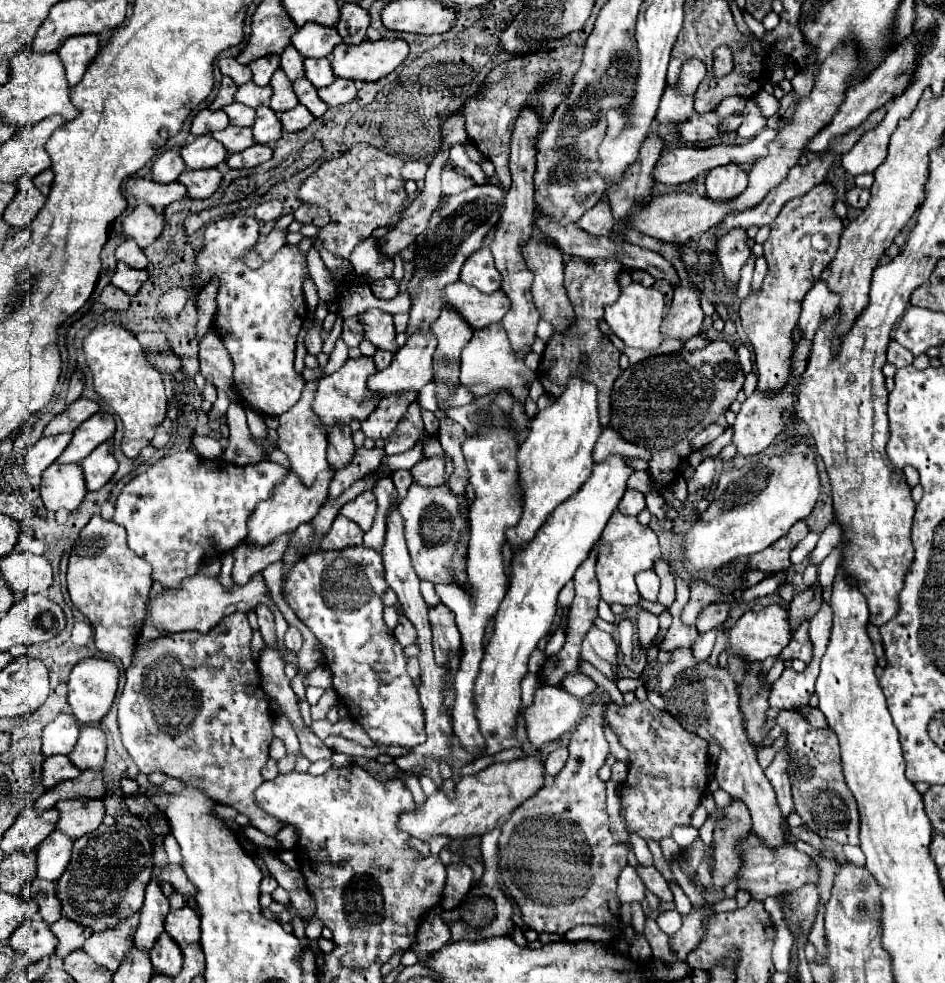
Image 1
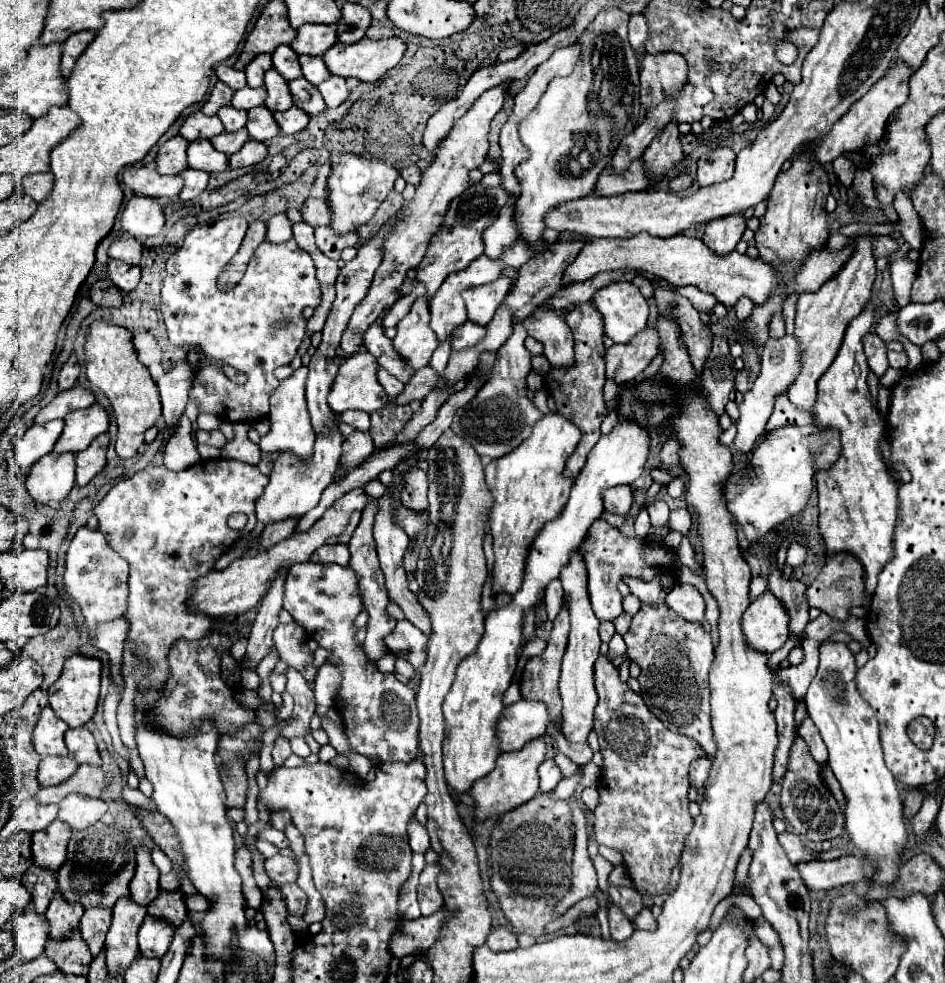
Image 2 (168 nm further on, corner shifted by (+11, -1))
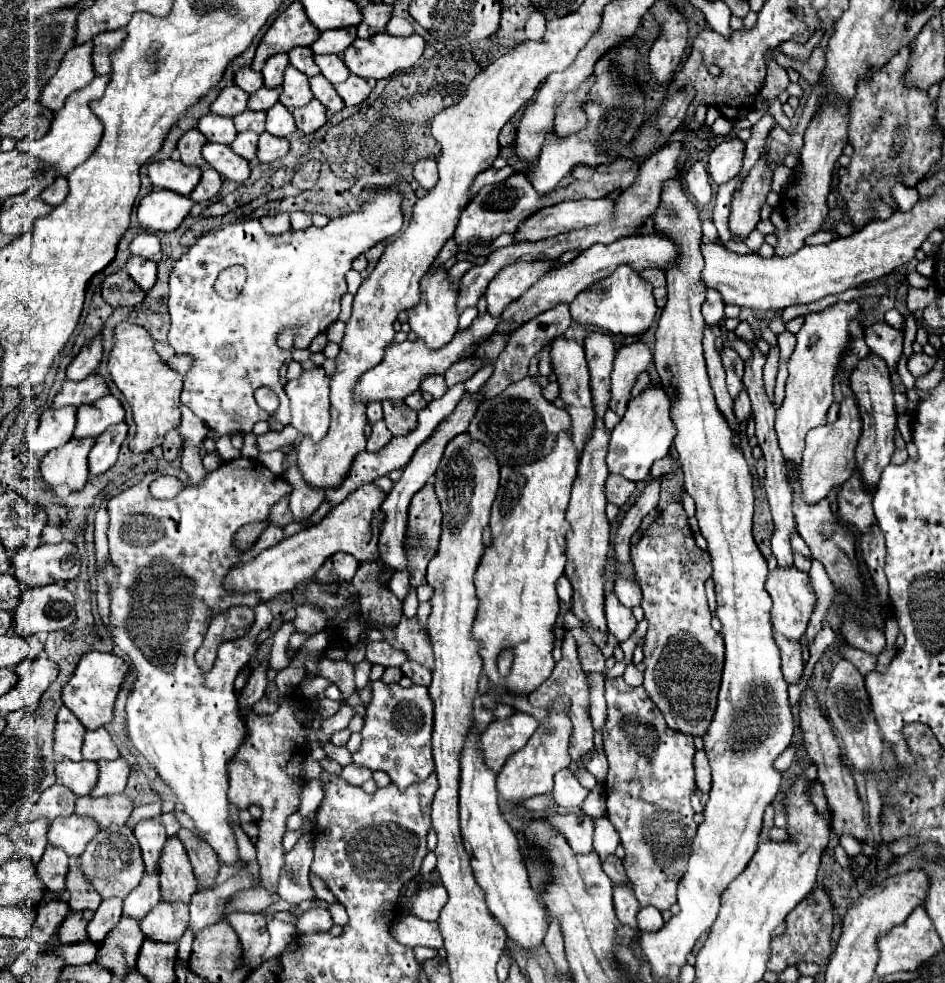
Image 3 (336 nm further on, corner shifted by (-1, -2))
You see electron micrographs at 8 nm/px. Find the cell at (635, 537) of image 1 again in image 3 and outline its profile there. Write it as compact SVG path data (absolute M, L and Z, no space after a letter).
M610 590L606 594L606 620L608 620L608 630L620 642L624 642L636 628L636 620L632 616L632 610L626 608L624 604L620 604L614 590Z

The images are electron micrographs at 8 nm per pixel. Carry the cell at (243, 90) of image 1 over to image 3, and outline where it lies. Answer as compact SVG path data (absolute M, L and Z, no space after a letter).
M264 86L258 92L250 94L248 108L250 110L268 110L278 102L278 96L280 96L280 86L278 88L266 88Z

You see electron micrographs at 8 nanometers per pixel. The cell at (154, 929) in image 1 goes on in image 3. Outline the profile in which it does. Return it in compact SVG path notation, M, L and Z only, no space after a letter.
M156 818L142 820L140 824L136 824L134 834L136 834L140 848L142 848L142 858L144 858L144 864L146 864L146 876L158 874L160 872L158 862L160 862L162 848L164 848L164 842L166 842L164 826Z

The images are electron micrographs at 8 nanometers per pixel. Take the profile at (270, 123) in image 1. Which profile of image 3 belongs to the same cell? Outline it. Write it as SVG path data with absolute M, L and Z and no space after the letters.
M280 102L266 112L266 132L278 138L290 138L296 132L292 112Z

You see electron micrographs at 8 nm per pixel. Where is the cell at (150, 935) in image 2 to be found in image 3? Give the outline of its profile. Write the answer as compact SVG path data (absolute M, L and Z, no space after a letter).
M156 906L148 918L140 920L146 938L154 942L178 942L188 926L188 906Z

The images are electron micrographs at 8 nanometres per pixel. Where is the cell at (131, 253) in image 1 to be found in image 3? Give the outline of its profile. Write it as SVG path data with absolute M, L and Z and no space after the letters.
M142 232L142 234L138 234L130 242L130 254L142 256L142 258L152 260L152 262L158 262L160 256L162 256L162 252L160 252L160 240L154 234Z

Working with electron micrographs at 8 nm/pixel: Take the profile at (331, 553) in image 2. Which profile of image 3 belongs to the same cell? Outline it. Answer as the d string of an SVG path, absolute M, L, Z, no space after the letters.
M338 552L334 556L330 556L322 566L320 570L316 572L316 580L320 582L332 582L332 580L352 580L352 576L356 574L358 570L358 560L350 554L344 554L344 552Z

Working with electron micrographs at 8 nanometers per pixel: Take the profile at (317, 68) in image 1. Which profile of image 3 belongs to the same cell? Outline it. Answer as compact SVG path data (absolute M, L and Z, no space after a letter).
M328 54L328 56L316 56L314 62L318 64L322 76L332 82L332 84L340 84L348 78L350 70L344 66L342 58L340 56L334 56L334 54Z

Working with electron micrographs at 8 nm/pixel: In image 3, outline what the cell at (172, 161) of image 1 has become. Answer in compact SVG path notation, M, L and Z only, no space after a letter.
M188 130L180 140L178 140L178 152L180 152L180 162L186 166L194 166L194 168L204 168L206 162L202 158L202 146L208 140L204 138L204 134L200 134L198 130Z

